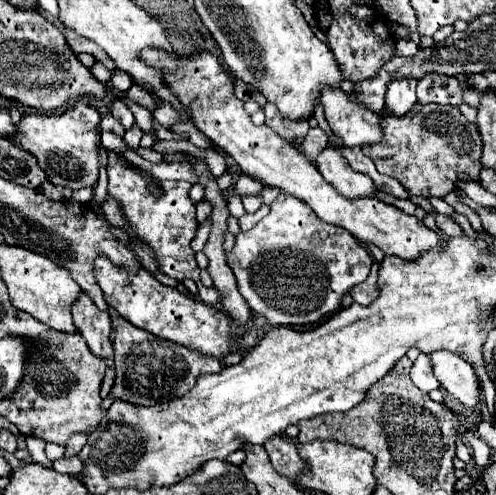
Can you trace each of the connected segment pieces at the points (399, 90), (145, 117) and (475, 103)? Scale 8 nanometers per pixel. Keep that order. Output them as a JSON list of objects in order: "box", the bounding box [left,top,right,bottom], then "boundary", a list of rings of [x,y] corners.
[{"box":[386,77,416,115],"boundary":[[[398,77],[388,83],[386,91],[386,109],[394,115],[406,115],[416,103],[416,79]]]},{"box":[124,97,154,133],"boundary":[[[124,97],[124,103],[126,103],[128,109],[134,113],[138,127],[140,127],[144,133],[154,133],[154,129],[152,129],[152,113],[150,113],[150,109],[144,109],[144,107],[136,105],[136,103],[132,103],[128,97]]]},{"box":[457,74,480,109],"boundary":[[[460,74],[457,78],[462,87],[463,101],[477,109],[480,103],[479,94],[466,83],[466,74]]]}]

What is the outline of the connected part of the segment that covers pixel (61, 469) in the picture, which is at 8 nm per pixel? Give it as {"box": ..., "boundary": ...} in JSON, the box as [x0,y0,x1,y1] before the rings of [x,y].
{"box":[54,455,82,475],"boundary":[[[72,455],[72,457],[62,457],[58,461],[54,461],[54,469],[58,473],[68,473],[68,475],[74,475],[74,473],[80,473],[82,471],[82,461],[78,455]]]}

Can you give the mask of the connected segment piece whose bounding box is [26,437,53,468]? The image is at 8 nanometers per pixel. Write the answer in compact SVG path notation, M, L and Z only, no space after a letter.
M27 437L27 449L32 455L33 462L39 463L44 467L52 468L53 462L45 455L46 442L37 437Z

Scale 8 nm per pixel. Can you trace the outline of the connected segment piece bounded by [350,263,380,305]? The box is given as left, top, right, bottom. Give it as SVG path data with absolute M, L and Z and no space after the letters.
M376 263L372 265L372 271L370 271L368 279L364 283L358 283L356 287L352 287L350 295L360 305L370 305L380 295L380 289L378 289L378 265Z

